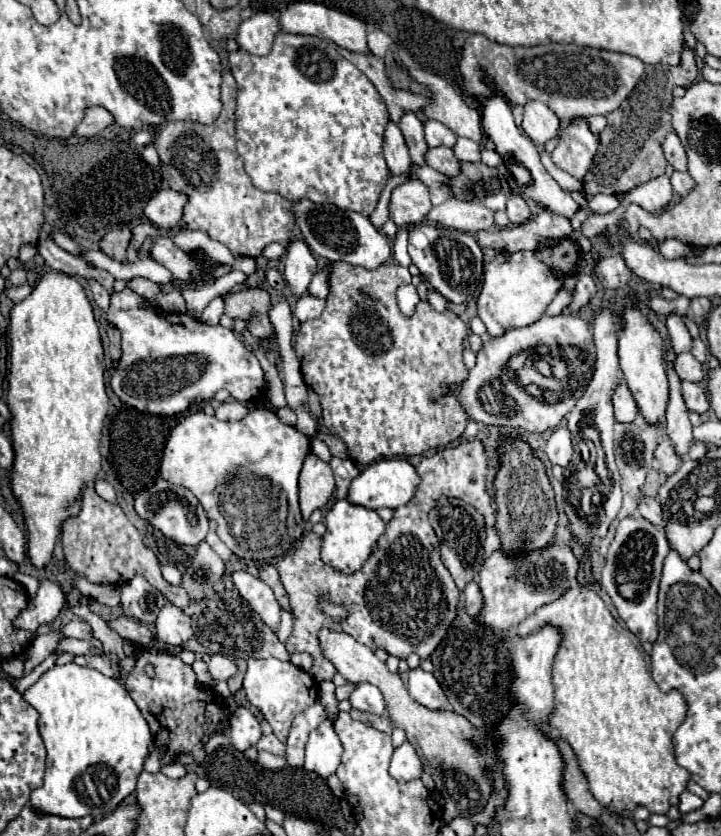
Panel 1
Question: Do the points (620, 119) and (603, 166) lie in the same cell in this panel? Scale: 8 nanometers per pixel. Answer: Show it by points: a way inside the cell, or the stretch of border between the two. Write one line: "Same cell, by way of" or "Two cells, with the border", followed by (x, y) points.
Same cell, by way of (616, 143)

